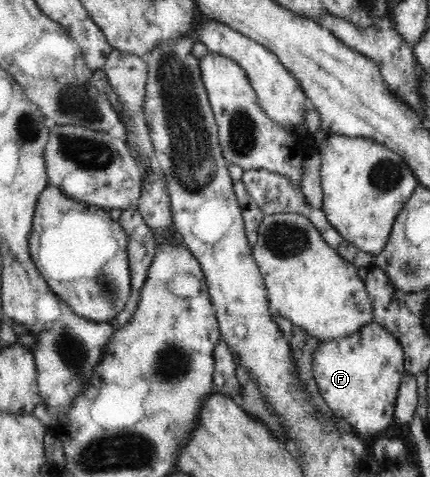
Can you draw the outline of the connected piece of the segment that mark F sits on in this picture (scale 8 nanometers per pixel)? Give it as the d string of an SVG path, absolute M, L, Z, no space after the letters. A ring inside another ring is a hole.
M369 323L340 340L327 340L315 349L311 358L313 386L319 389L336 417L343 417L356 433L369 437L394 422L396 398L404 367L400 342L381 325Z

